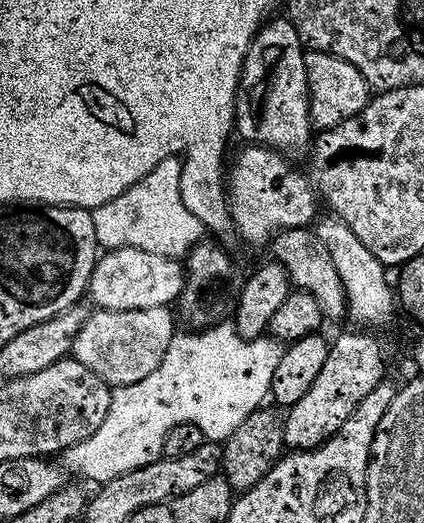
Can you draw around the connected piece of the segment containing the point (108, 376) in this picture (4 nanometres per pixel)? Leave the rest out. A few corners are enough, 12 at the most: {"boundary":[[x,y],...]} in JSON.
{"boundary":[[167,307],[97,310],[72,355],[108,387],[146,381],[177,334]]}

